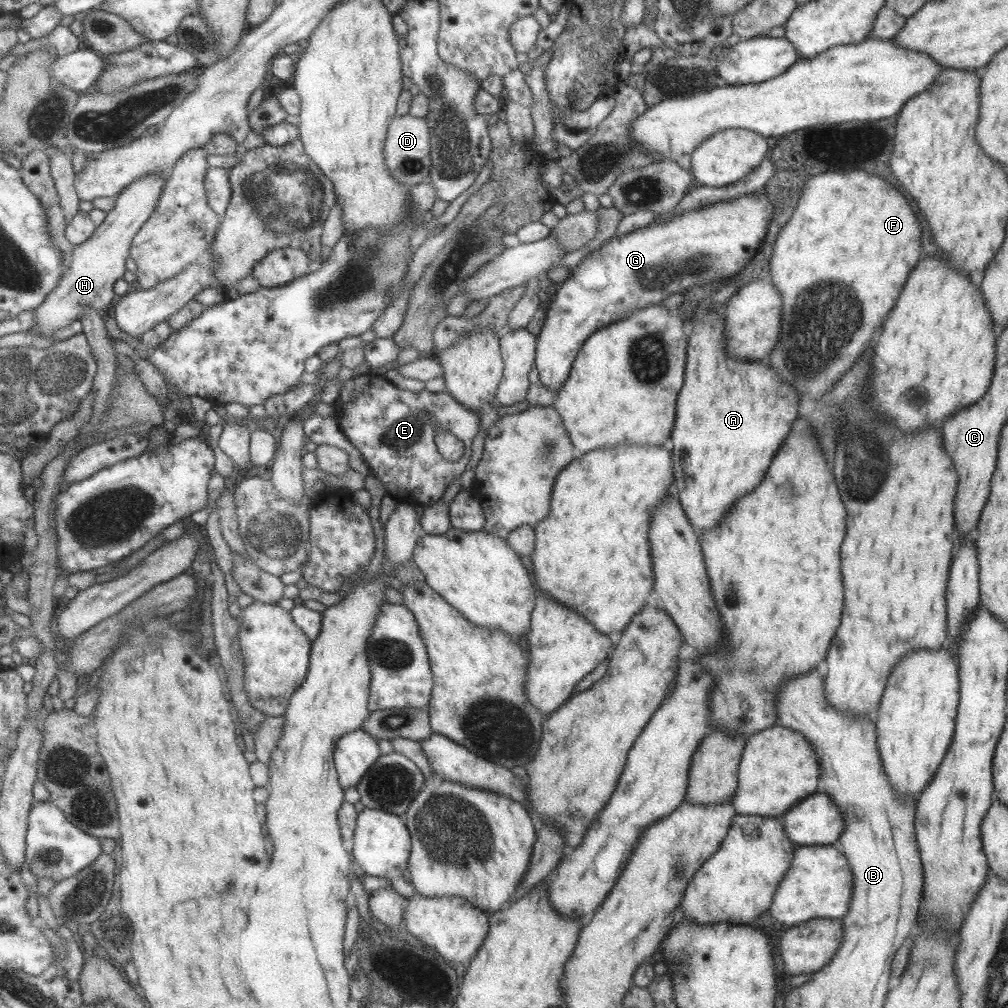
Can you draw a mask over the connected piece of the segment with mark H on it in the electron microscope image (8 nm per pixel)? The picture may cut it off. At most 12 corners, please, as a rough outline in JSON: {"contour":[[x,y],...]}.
{"contour":[[151,173],[115,196],[74,248],[31,334],[103,312],[117,299],[131,241],[150,219],[166,177]]}

